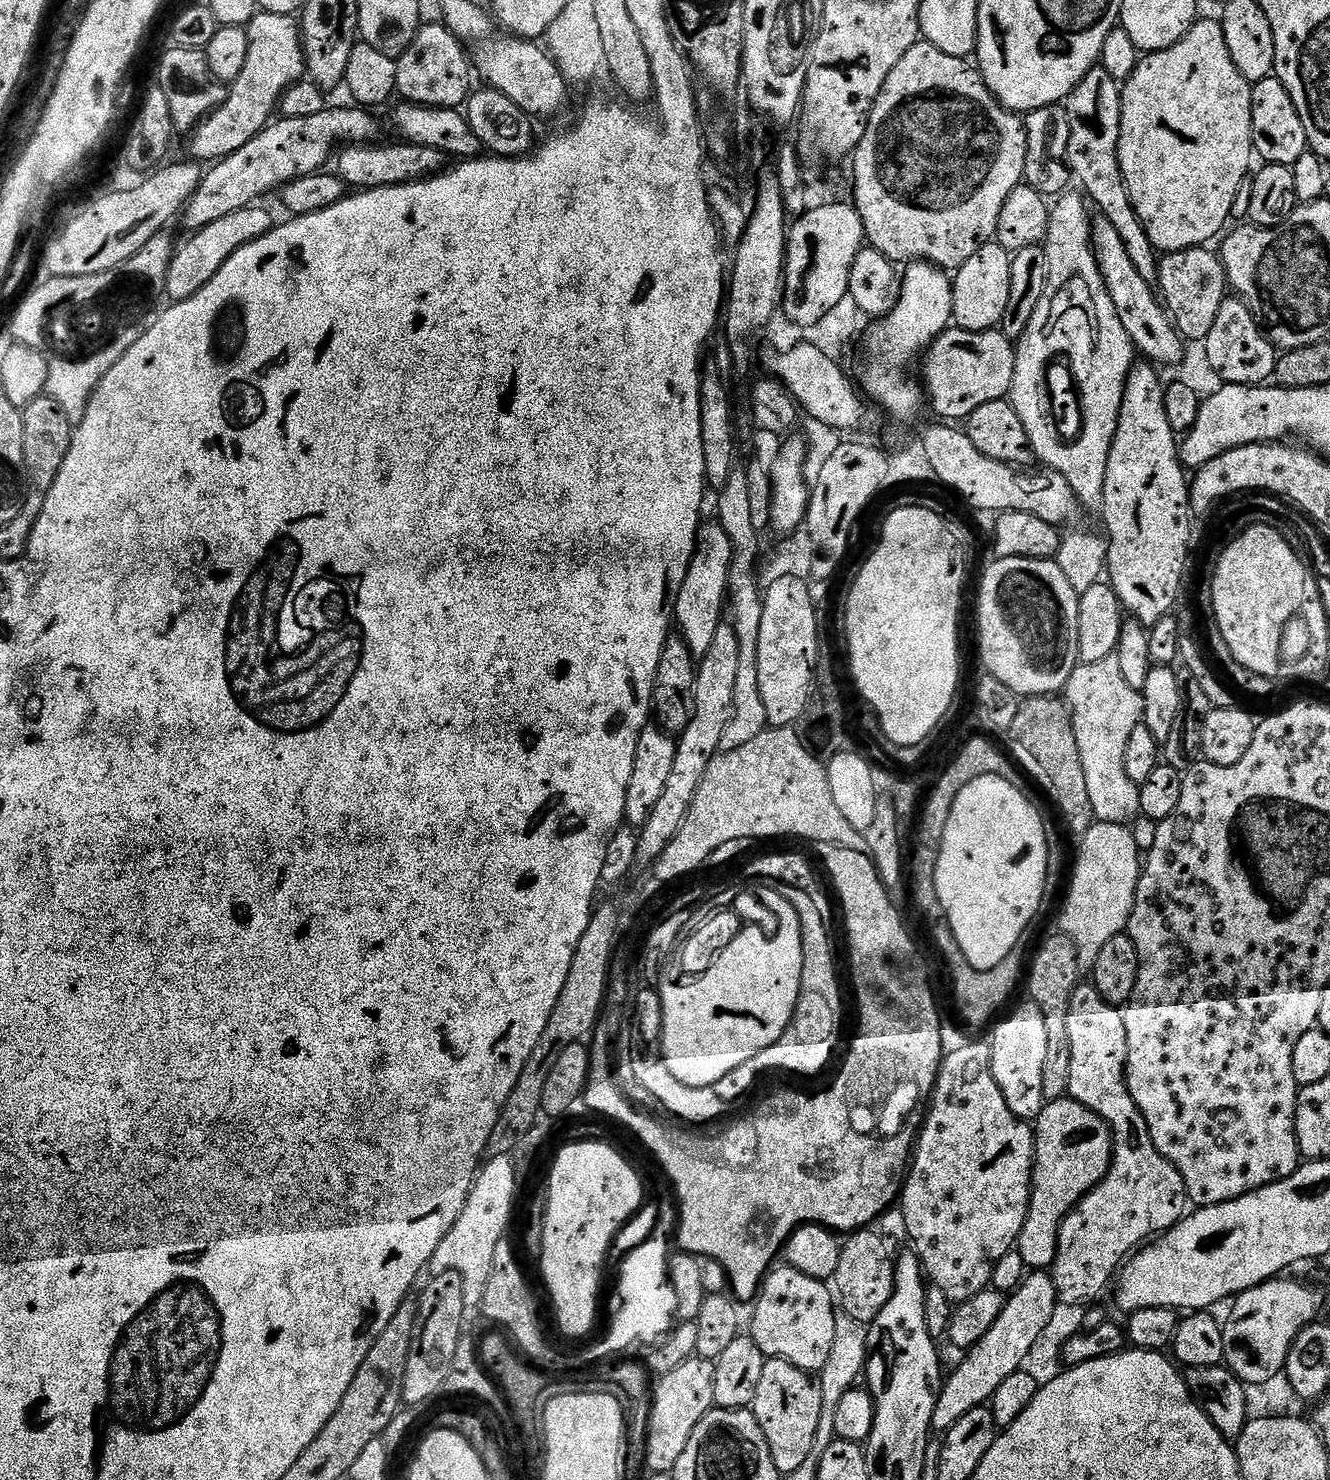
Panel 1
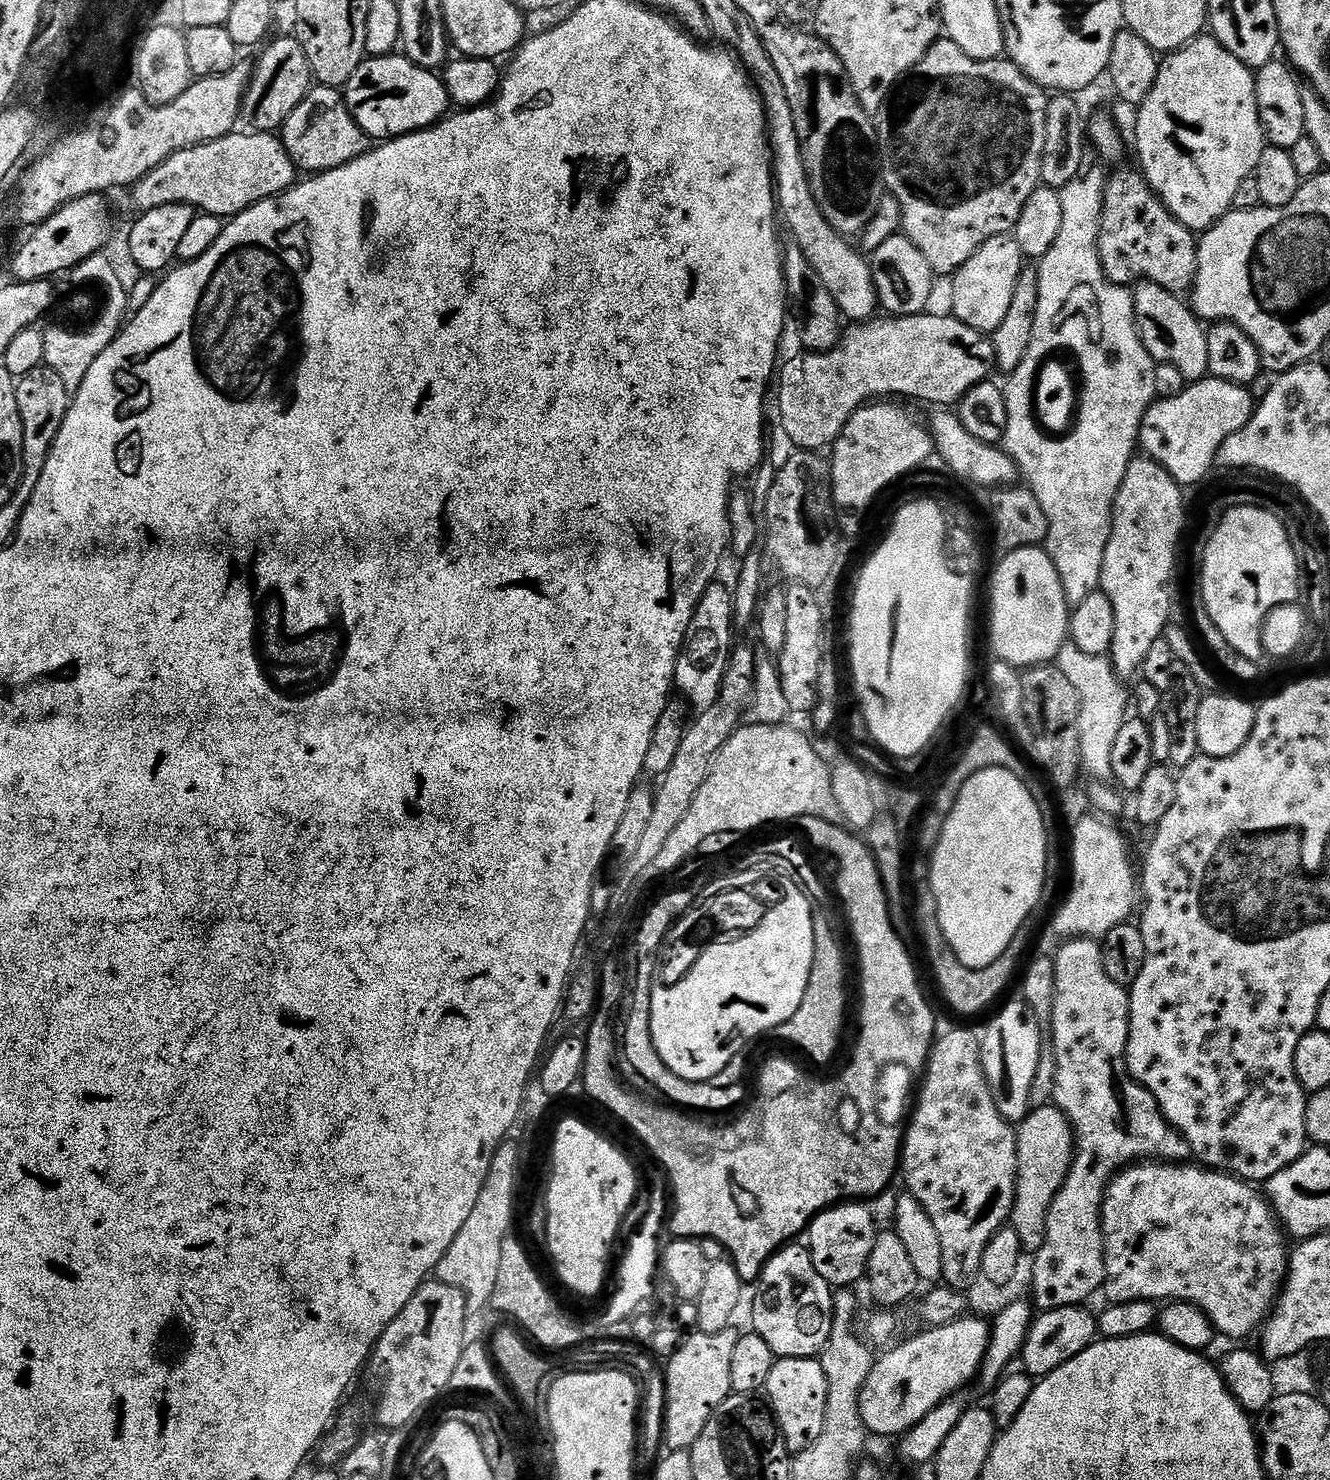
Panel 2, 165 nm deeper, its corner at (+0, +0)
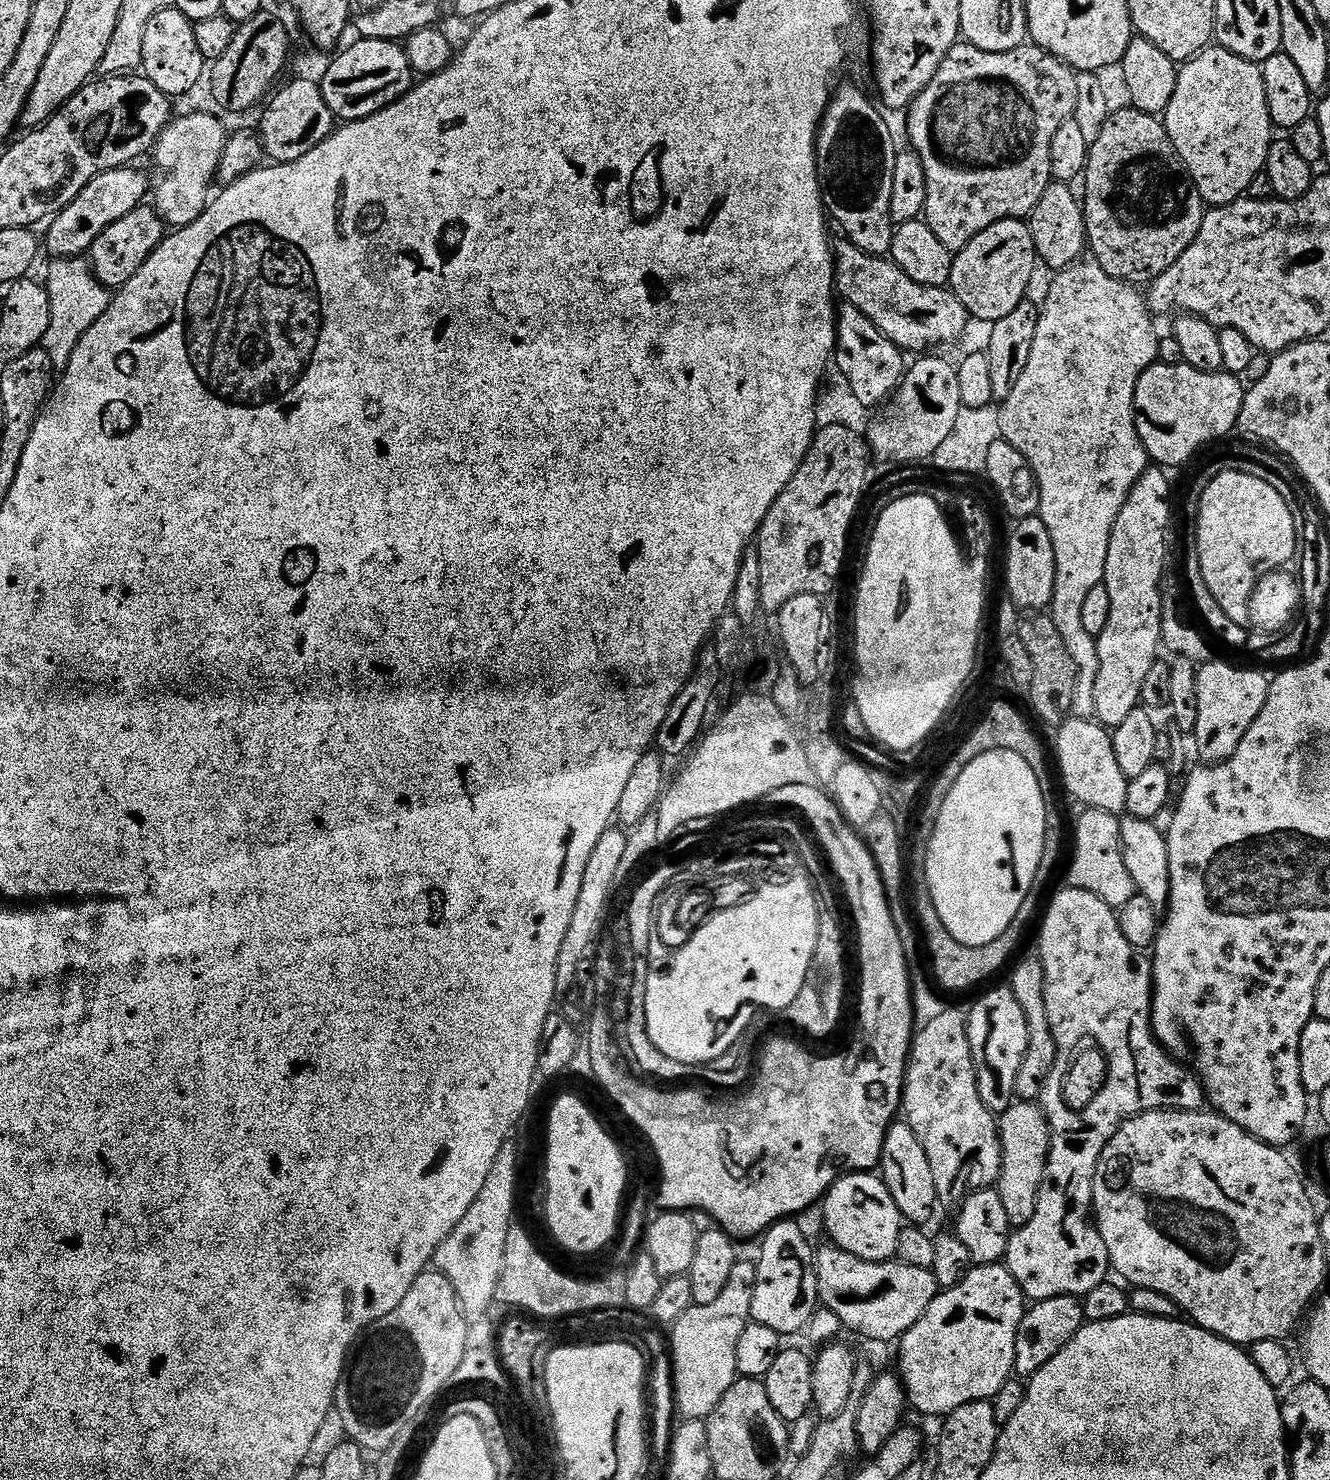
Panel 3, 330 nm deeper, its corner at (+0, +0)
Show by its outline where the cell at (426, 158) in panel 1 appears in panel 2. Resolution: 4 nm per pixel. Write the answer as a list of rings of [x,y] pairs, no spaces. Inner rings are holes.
[[[313,86],[302,102],[298,102],[294,114],[286,118],[282,129],[284,148],[304,174],[329,172],[346,162],[354,162],[362,153],[369,151],[370,139],[350,115],[341,93],[334,88]]]

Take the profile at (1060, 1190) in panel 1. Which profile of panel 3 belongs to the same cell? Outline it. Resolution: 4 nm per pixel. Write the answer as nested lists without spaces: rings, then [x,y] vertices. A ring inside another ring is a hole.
[[[1017,1102],[1010,1110],[999,1113],[1000,1145],[1002,1146],[1002,1170],[998,1191],[1006,1218],[1010,1218],[1013,1229],[1026,1226],[1034,1218],[1038,1206],[1038,1194],[1046,1174],[1048,1155],[1052,1149],[1052,1132],[1048,1129],[1048,1117],[1036,1102]]]

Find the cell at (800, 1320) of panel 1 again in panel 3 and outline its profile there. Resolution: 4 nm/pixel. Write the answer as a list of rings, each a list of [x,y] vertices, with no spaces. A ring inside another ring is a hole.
[[[796,1222],[772,1225],[763,1233],[760,1242],[760,1260],[755,1261],[756,1285],[752,1287],[751,1323],[770,1326],[770,1330],[778,1330],[782,1338],[788,1338],[795,1332],[803,1333],[821,1307],[814,1244],[804,1237]]]

